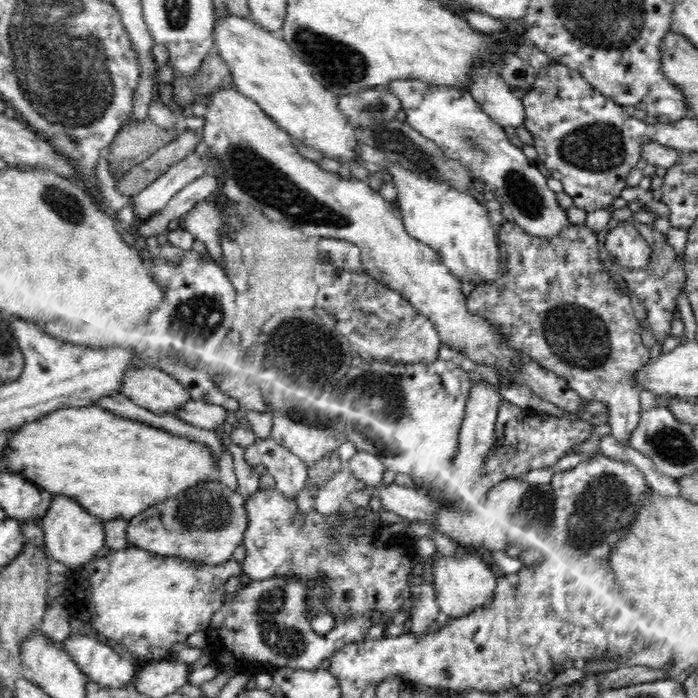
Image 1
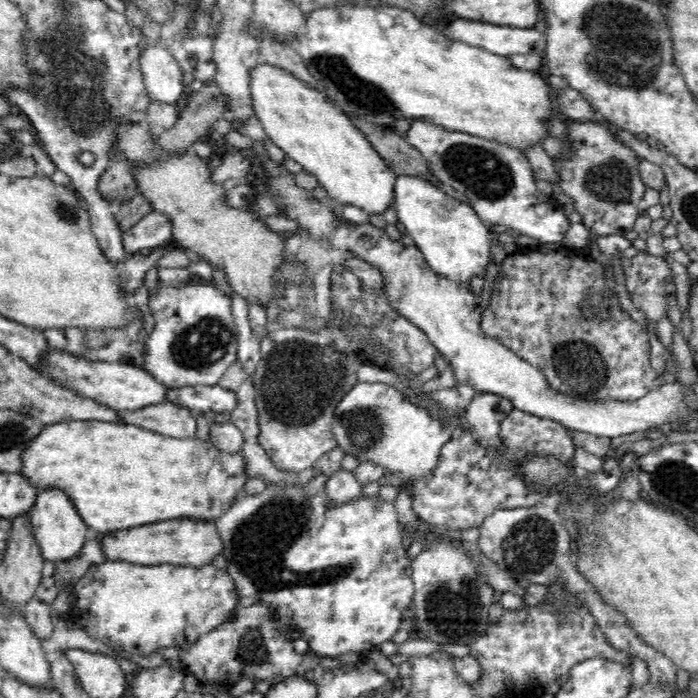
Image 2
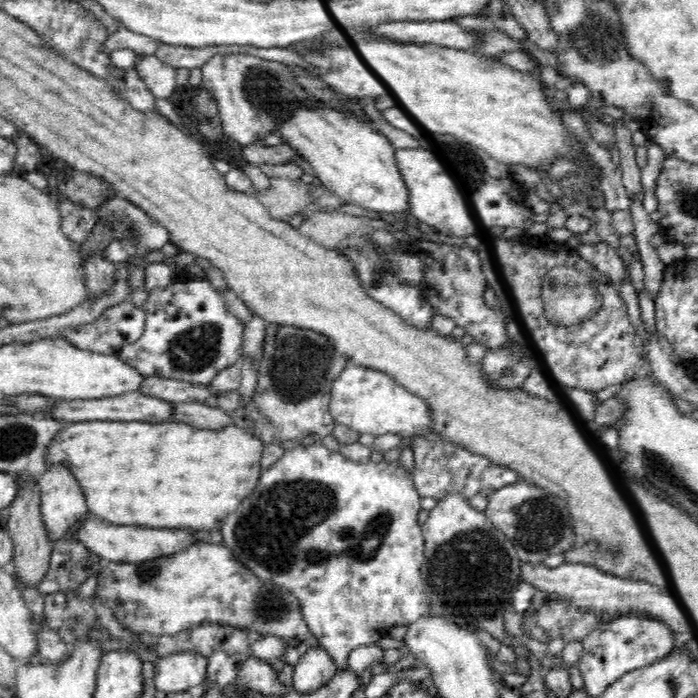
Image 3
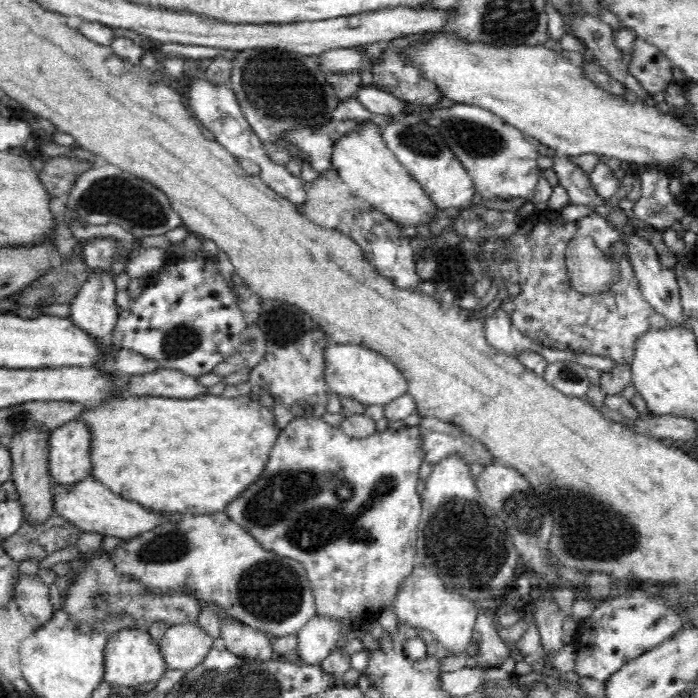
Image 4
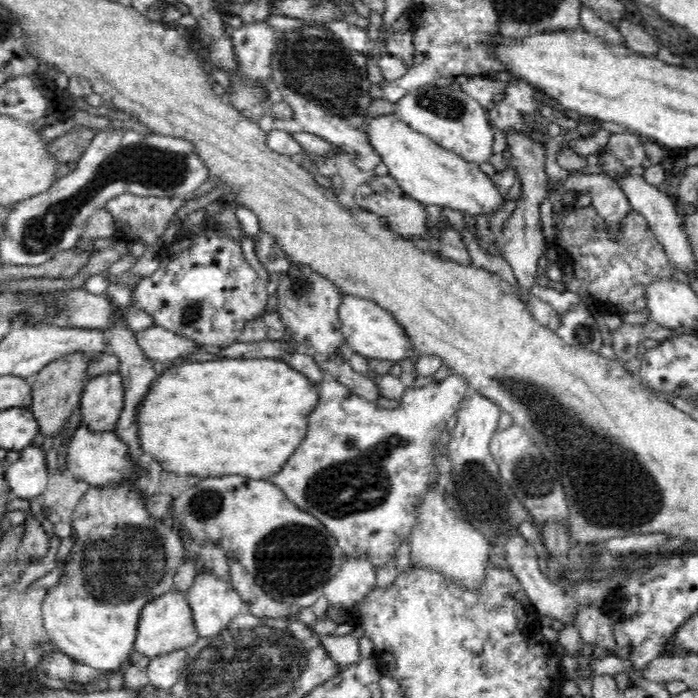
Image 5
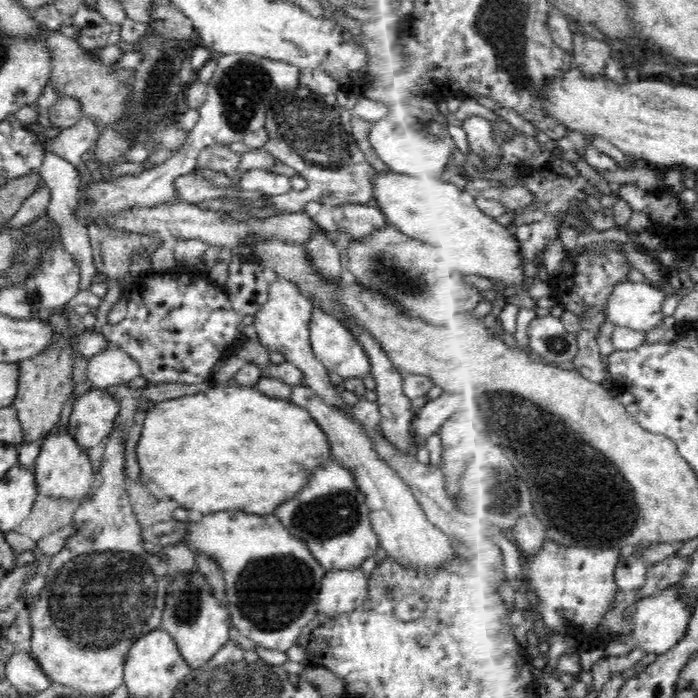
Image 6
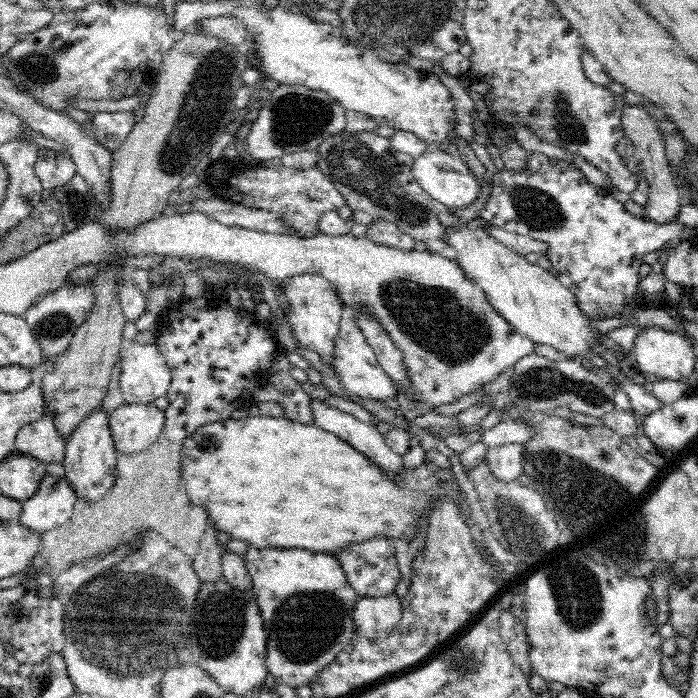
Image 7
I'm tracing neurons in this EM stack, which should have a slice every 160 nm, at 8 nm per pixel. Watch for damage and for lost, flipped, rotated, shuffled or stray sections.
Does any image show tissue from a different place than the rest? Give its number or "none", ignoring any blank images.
none

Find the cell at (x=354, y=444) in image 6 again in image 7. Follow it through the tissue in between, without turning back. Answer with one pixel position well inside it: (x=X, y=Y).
(x=363, y=437)

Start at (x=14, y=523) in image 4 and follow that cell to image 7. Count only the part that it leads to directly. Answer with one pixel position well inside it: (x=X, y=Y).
(x=55, y=503)

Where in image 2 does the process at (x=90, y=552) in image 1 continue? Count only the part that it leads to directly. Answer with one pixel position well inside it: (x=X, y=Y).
(x=58, y=528)

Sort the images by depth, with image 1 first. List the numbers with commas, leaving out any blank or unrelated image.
1, 2, 3, 4, 5, 6, 7

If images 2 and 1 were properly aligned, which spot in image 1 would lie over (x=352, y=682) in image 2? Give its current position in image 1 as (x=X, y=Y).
(x=367, y=659)

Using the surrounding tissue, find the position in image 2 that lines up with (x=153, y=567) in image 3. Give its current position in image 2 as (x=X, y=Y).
(x=146, y=567)

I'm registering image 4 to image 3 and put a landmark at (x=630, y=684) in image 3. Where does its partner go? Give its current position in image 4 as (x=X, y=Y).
(x=622, y=674)

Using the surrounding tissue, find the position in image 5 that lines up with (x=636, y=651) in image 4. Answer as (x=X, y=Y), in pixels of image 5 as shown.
(x=656, y=623)

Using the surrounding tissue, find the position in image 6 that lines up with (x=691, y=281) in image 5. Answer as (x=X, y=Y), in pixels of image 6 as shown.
(x=667, y=305)

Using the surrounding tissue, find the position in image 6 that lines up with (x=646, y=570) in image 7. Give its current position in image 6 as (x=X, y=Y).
(x=630, y=535)

